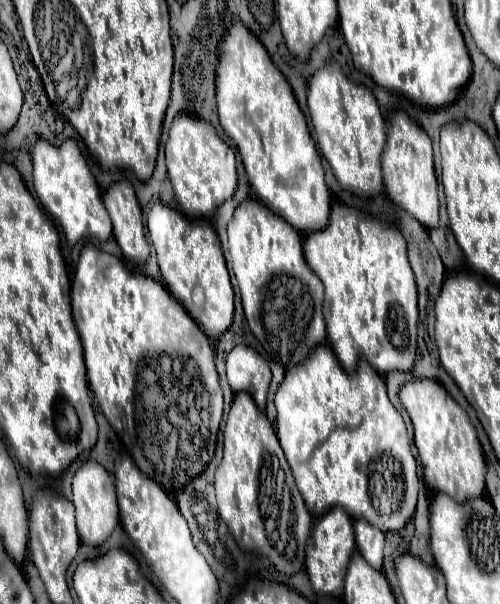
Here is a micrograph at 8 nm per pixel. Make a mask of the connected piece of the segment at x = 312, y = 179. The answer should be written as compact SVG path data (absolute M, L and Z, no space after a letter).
M235 22L221 42L221 60L217 66L217 112L225 134L239 148L245 172L255 196L269 206L275 214L281 214L295 230L315 232L327 226L331 194L323 178L321 158L311 140L307 120L293 96L293 90L285 76L271 62L263 44L241 22Z

